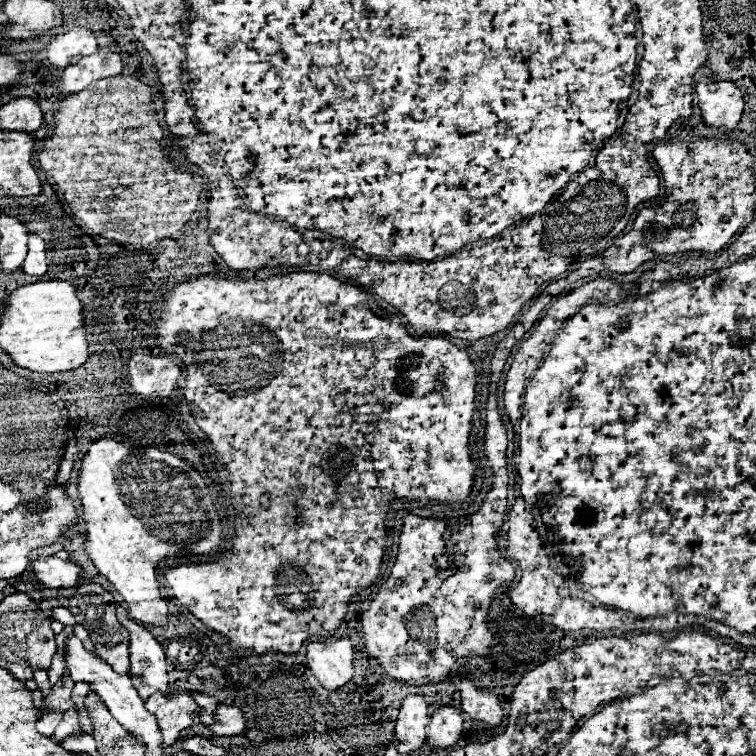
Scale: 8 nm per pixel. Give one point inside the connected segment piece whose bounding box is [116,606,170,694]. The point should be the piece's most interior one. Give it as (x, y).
(147, 659)

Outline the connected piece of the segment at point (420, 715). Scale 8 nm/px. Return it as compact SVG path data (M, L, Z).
M410 694L404 698L402 706L400 706L400 714L396 718L396 740L398 744L398 752L414 752L422 746L422 742L426 740L426 726L428 726L428 698L424 694Z

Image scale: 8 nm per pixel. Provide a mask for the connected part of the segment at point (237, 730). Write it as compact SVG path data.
M220 704L216 710L216 724L210 726L214 734L220 736L236 736L246 732L246 718L238 706Z

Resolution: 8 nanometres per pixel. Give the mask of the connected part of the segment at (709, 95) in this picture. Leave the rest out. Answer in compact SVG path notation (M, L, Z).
M732 80L698 82L696 94L702 118L708 126L714 126L722 132L736 128L744 110L744 100L742 92Z

